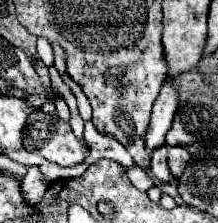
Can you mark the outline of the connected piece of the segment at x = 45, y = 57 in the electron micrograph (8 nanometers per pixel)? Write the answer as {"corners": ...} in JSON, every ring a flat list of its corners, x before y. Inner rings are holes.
{"corners":[[43,37,37,39,37,52,44,64,49,68,54,64,53,49,49,41]]}

